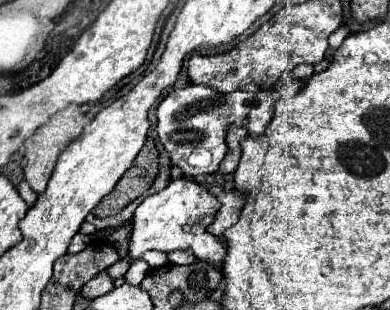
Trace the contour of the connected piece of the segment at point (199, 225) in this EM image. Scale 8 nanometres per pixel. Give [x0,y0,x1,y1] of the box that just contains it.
[128,177,226,265]

